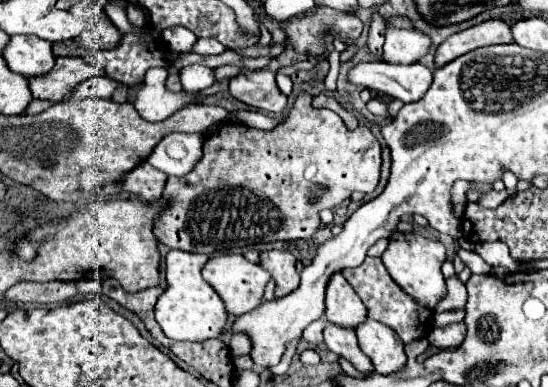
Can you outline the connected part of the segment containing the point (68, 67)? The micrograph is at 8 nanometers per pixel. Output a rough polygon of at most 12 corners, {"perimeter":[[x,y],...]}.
{"perimeter":[[58,57],[26,79],[34,97],[62,101],[78,83],[106,75],[80,57]]}

